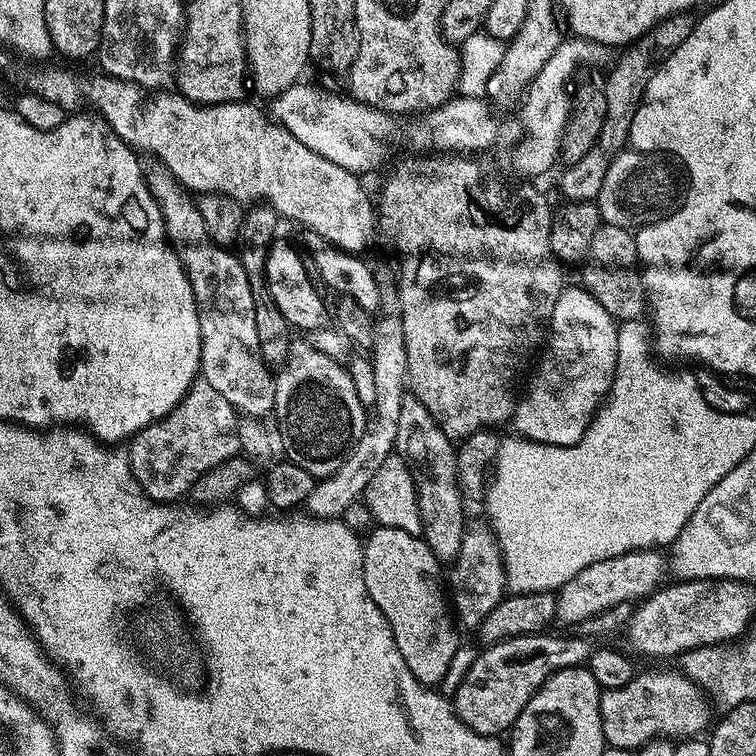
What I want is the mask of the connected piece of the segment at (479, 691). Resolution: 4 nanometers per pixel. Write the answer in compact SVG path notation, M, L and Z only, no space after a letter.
M548 635L511 636L508 640L487 645L479 653L454 695L455 714L467 728L483 736L499 737L507 733L532 696L547 682L548 676L587 661L590 647L585 637Z

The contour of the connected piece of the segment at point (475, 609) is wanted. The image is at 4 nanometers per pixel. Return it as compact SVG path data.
M465 531L462 538L462 550L451 565L453 568L450 604L459 623L461 625L464 623L472 630L479 629L486 614L490 614L490 610L494 610L494 606L498 606L506 595L504 560L500 557L500 548L496 545L495 537L487 531L484 532Z

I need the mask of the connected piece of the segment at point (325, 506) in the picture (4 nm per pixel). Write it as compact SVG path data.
M392 312L375 319L370 359L374 366L377 396L371 405L370 419L367 421L364 436L358 438L358 446L354 446L346 462L342 462L342 466L338 466L334 474L317 479L306 505L307 511L320 520L343 517L346 508L363 497L365 490L370 486L370 478L378 474L382 462L386 462L386 458L397 451L398 414L402 414L402 402L408 390L405 332L401 329L399 313Z

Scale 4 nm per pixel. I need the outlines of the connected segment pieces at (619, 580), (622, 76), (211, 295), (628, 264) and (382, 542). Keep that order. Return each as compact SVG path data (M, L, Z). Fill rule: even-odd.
M656 550L627 552L621 556L606 558L602 562L594 562L594 566L586 566L586 570L574 574L574 578L570 578L570 582L566 582L555 593L556 620L578 626L587 620L596 619L614 606L651 596L661 587L665 579L663 576L666 576L666 560L660 555Z
M687 11L667 16L652 27L651 32L640 36L619 53L621 56L617 58L616 65L609 70L608 77L602 81L606 98L606 122L602 126L602 134L598 134L598 142L590 146L590 154L586 154L586 158L578 162L567 165L563 169L565 172L560 176L560 192L564 195L565 201L595 201L598 190L602 190L606 170L610 170L610 162L618 153L629 147L630 122L634 122L634 114L638 114L638 106L642 102L646 86L658 67L658 57L663 58L678 46L682 46L682 42L686 42L686 38L691 34L694 20L689 16Z
M145 155L142 160L144 181L160 208L164 219L164 235L176 249L194 290L198 308L198 326L202 338L199 375L237 413L245 417L267 417L276 407L274 372L260 357L258 329L255 322L255 297L251 294L246 270L242 270L239 255L232 256L223 244L216 244L208 233L197 197L174 175L160 159Z
M601 223L600 229L594 234L594 242L590 242L590 250L588 255L582 261L582 269L584 268L584 280L582 287L588 291L594 298L598 298L598 302L602 302L602 306L617 322L625 320L639 320L646 312L646 297L644 295L644 277L640 259L636 253L636 238L629 229L622 226L614 226L613 224Z
M380 525L370 532L363 543L363 577L367 593L386 617L399 653L416 680L425 686L437 685L460 645L457 625L438 578L440 561L423 537Z

